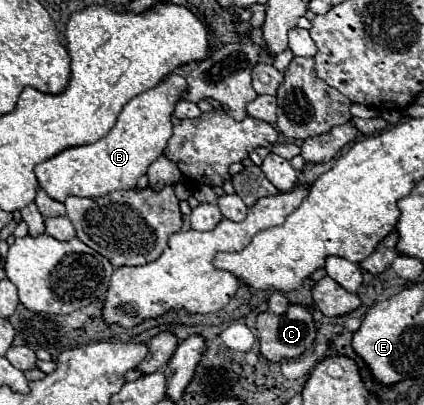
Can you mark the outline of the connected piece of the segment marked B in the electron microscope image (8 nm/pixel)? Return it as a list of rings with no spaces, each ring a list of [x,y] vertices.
[[[168,74],[154,88],[134,96],[122,108],[114,128],[94,144],[72,146],[52,156],[50,160],[38,164],[34,174],[38,186],[48,192],[58,202],[64,202],[66,196],[106,196],[114,190],[128,190],[136,186],[136,180],[146,174],[148,166],[164,152],[168,138],[172,136],[172,114],[174,104],[182,100],[182,94],[188,90],[188,82],[180,74]]]

